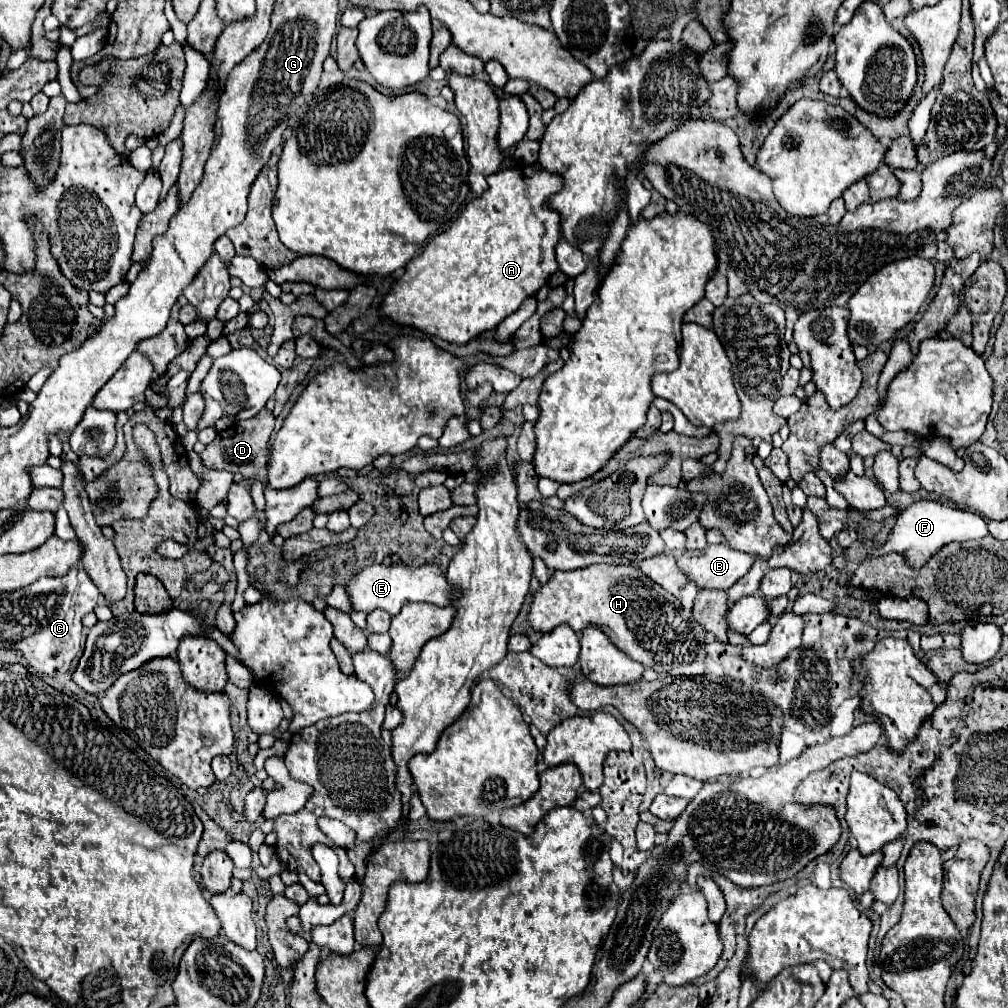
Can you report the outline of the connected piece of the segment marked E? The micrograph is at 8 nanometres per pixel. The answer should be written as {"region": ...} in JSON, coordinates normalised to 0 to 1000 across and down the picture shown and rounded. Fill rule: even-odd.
{"region":[[[369,561],[347,572],[343,580],[343,588],[347,592],[349,606],[367,608],[371,604],[379,604],[379,606],[385,606],[387,610],[395,610],[397,604],[409,596],[423,596],[435,602],[442,602],[446,580],[442,572],[438,570],[438,566],[433,564],[431,561],[423,561],[415,564],[407,564],[403,561],[401,563],[399,561],[385,561],[385,563]]]}

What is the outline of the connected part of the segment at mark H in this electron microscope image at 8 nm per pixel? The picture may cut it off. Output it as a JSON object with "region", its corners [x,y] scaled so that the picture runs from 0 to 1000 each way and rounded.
{"region":[[[585,561],[569,566],[550,566],[528,592],[524,620],[530,626],[544,628],[556,618],[563,618],[571,628],[581,624],[583,620],[591,620],[623,652],[649,666],[663,670],[673,670],[675,664],[679,664],[679,670],[698,668],[698,634],[702,628],[698,628],[698,624],[687,614],[685,606],[677,604],[675,596],[667,588],[655,584],[655,580],[651,580],[645,572],[639,572],[639,568],[635,568],[635,564],[629,561]]]}

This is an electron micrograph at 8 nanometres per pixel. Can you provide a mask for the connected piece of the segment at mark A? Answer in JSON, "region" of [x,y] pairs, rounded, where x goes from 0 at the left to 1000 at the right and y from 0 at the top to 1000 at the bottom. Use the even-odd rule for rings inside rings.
{"region":[[[528,162],[488,172],[482,180],[484,188],[462,203],[446,227],[433,233],[421,249],[403,263],[403,271],[389,283],[389,289],[379,301],[379,313],[433,332],[444,340],[460,342],[474,330],[490,326],[500,314],[510,311],[522,295],[532,293],[532,289],[554,269],[550,245],[558,235],[556,211],[546,207],[542,199],[560,186],[558,176]]]}

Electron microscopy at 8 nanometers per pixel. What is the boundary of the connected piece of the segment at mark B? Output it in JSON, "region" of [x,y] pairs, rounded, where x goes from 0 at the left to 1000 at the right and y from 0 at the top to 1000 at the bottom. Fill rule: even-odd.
{"region":[[[720,539],[702,541],[698,547],[679,547],[671,553],[675,566],[692,584],[724,584],[748,559],[748,551],[726,545]]]}

